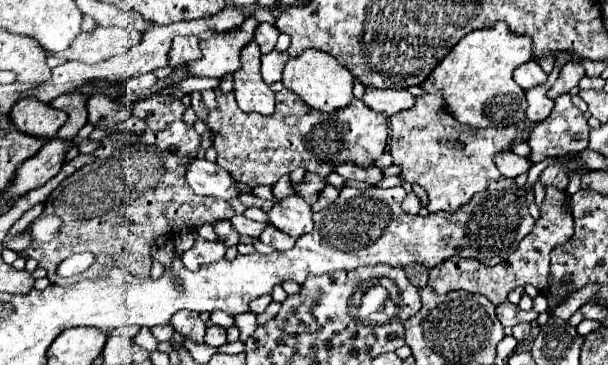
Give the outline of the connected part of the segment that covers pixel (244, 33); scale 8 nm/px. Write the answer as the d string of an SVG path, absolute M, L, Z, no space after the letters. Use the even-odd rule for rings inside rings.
M246 18L246 22L240 26L240 30L236 30L236 34L222 32L216 38L202 40L200 42L202 58L194 60L194 62L186 62L182 66L182 70L186 70L190 76L208 76L208 78L222 78L224 74L236 72L240 68L240 50L242 50L242 46L246 46L252 40L252 34L254 34L256 26L258 26L258 22L252 22L252 18Z

